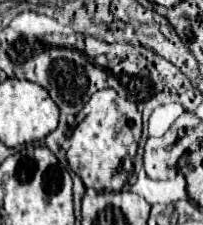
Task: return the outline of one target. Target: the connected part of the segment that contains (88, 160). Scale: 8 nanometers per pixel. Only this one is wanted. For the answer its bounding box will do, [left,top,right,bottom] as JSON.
[62,89,142,191]

